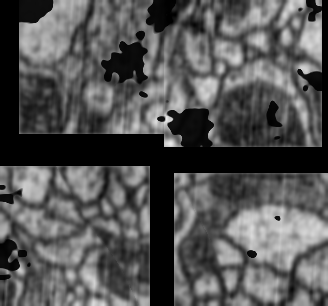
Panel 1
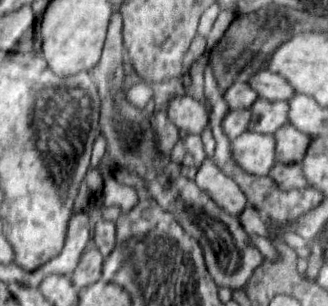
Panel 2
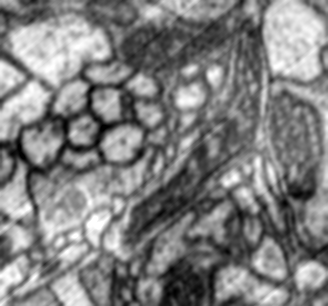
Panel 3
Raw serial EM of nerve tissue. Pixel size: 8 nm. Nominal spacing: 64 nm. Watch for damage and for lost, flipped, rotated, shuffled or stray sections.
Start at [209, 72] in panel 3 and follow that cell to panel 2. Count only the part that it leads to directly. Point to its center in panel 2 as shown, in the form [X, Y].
[140, 95]

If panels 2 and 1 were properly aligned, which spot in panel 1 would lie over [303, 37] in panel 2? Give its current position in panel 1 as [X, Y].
[248, 203]

